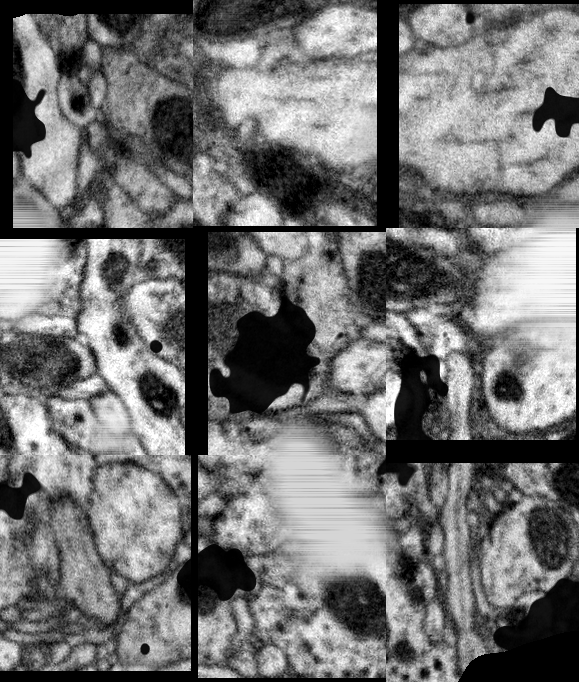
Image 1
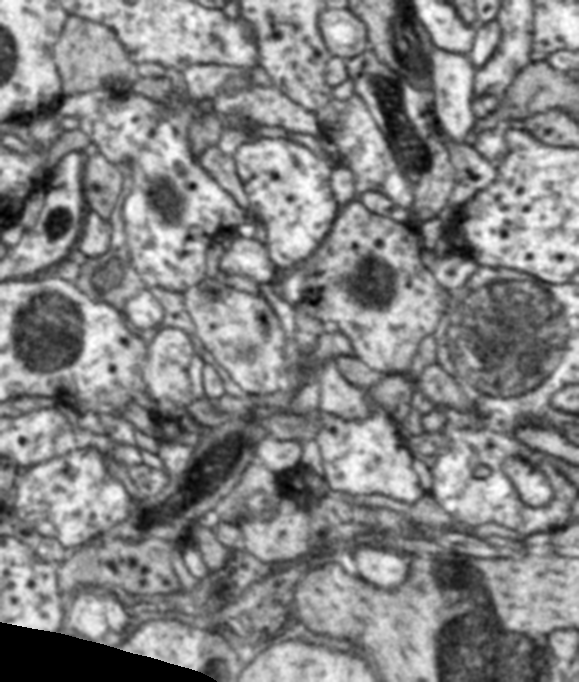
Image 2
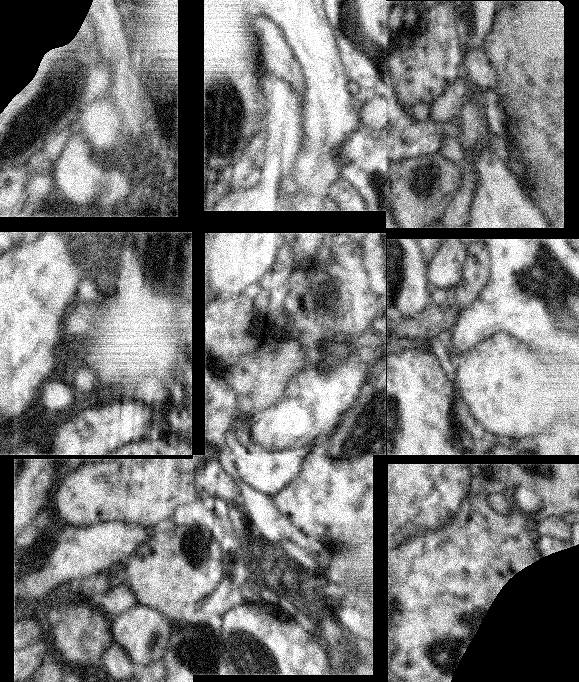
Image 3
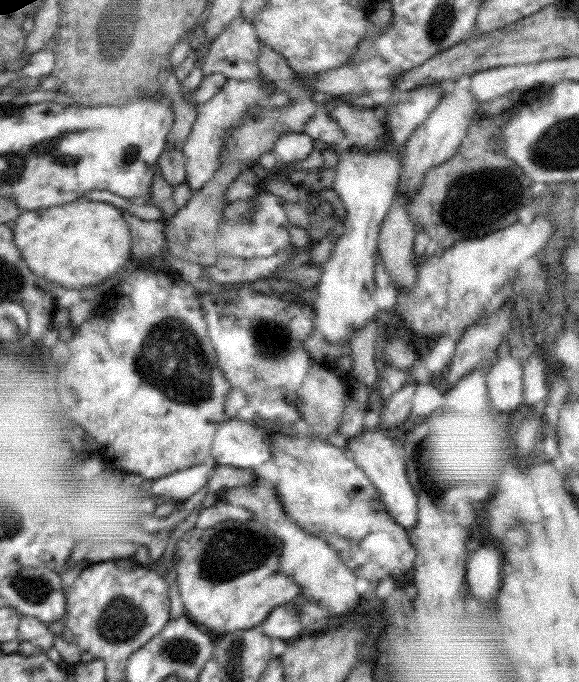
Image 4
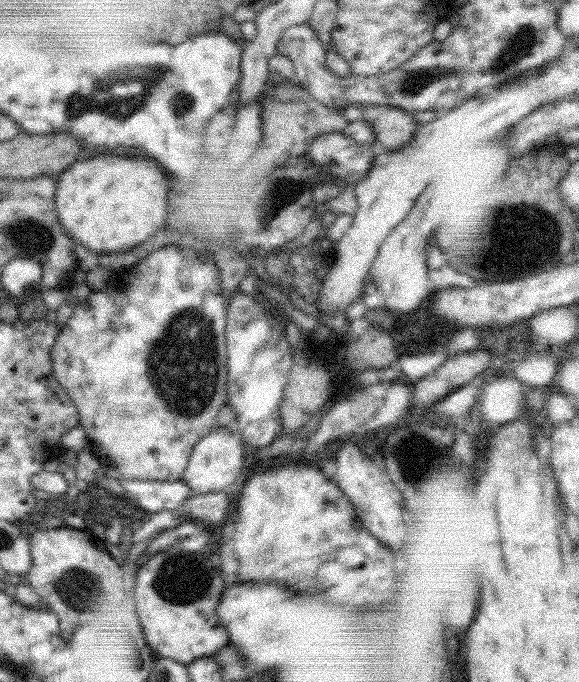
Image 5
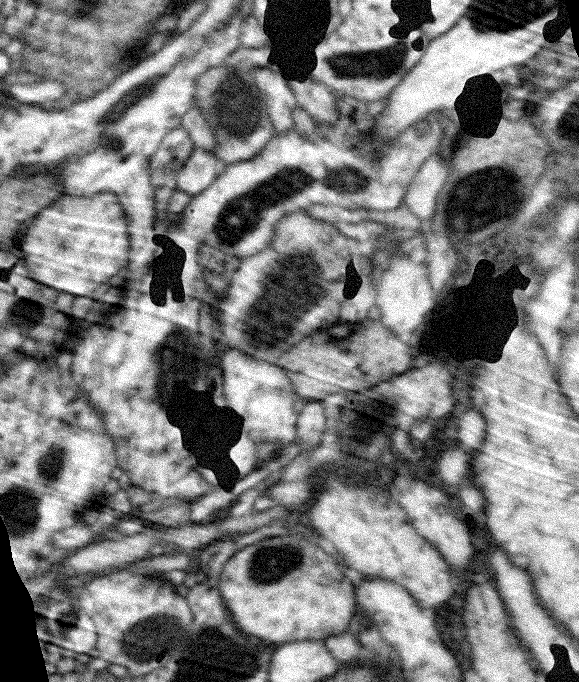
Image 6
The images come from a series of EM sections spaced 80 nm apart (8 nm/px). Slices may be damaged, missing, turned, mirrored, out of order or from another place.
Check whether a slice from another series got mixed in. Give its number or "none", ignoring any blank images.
2

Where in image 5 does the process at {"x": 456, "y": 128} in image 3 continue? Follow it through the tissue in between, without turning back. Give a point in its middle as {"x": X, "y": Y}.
{"x": 510, "y": 29}

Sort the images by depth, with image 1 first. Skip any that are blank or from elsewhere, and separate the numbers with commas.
1, 6, 3, 5, 4

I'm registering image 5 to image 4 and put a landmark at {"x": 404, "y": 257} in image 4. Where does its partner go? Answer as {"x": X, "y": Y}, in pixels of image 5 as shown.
{"x": 408, "y": 269}

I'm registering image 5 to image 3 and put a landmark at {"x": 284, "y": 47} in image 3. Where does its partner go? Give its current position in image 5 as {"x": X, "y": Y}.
{"x": 511, "y": 132}

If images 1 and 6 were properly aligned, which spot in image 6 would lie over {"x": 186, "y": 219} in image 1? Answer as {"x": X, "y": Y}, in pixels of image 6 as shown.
{"x": 407, "y": 222}

